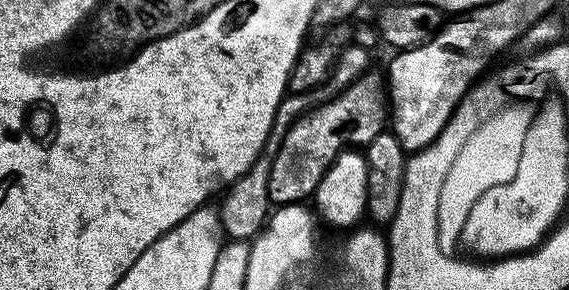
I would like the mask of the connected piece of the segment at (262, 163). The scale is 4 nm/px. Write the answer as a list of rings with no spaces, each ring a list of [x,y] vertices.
[[[288,94],[280,101],[278,110],[274,114],[274,122],[270,126],[268,140],[264,144],[264,149],[260,151],[260,157],[242,174],[235,182],[227,185],[224,201],[218,204],[219,211],[222,213],[222,223],[225,233],[236,240],[251,241],[263,229],[270,215],[270,201],[268,198],[268,187],[270,186],[270,166],[274,162],[275,156],[280,149],[280,143],[290,132],[292,125],[295,124],[301,116],[305,115],[309,107],[309,97],[304,94]]]

